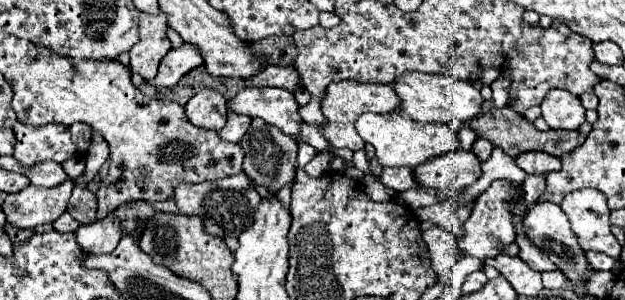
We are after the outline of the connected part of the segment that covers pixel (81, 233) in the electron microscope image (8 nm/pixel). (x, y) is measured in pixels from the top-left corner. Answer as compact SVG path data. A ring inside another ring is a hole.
M111 212L109 216L93 222L79 226L77 232L77 244L89 252L89 254L109 254L121 240L123 230L121 222L117 222L117 216Z

